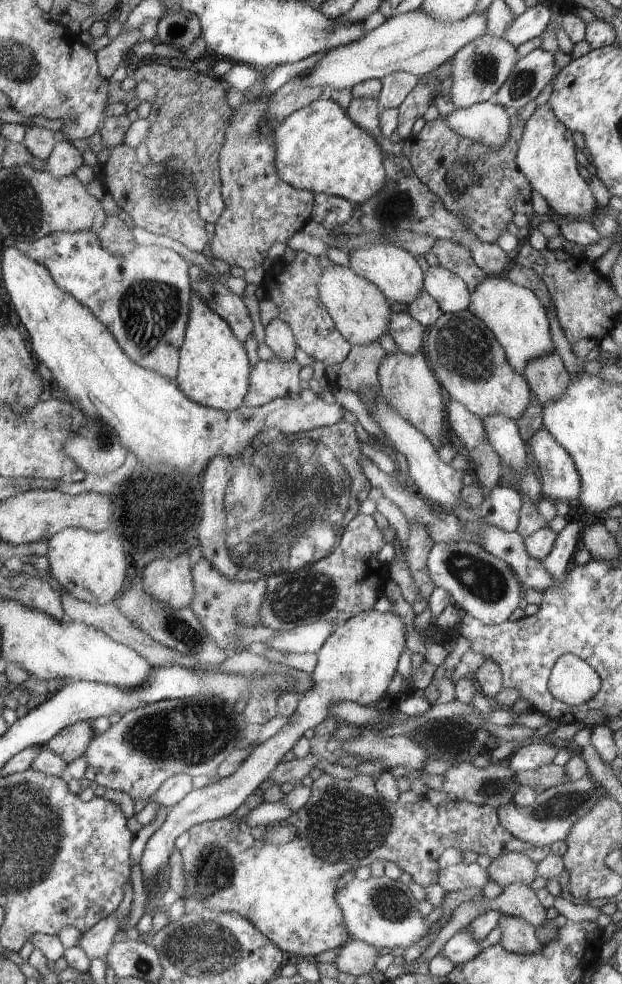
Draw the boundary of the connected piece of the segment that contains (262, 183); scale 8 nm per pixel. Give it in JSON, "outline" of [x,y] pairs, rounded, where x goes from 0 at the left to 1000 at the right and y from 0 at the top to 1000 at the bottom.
{"outline":[[[437,69],[424,71],[420,78],[410,83],[408,89],[394,97],[391,105],[383,110],[383,120],[376,120],[376,128],[370,128],[370,144],[363,144],[363,152],[357,152],[357,185],[363,185],[363,213],[357,214],[355,221],[346,227],[346,235],[341,239],[338,256],[344,262],[360,264],[371,271],[386,270],[394,275],[421,268],[429,261],[432,252],[442,246],[466,244],[479,235],[486,235],[502,221],[503,209],[508,207],[508,197],[460,187],[445,176],[441,162],[445,160],[439,134],[442,131],[431,129],[426,124],[434,98],[420,104],[402,105],[420,90],[424,76]]]}

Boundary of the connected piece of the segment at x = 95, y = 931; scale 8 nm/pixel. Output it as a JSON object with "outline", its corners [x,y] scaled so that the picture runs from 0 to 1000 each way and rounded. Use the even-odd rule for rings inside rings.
{"outline":[[[178,929],[164,936],[158,936],[143,946],[133,947],[125,953],[124,961],[145,976],[150,974],[169,975],[182,960],[183,950],[193,946],[191,943],[193,939],[185,929]]]}

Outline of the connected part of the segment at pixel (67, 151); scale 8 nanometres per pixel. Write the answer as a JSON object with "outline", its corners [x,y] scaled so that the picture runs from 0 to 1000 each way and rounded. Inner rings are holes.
{"outline":[[[95,142],[72,165],[72,173],[90,181],[114,180],[135,167],[133,157],[113,143]]]}

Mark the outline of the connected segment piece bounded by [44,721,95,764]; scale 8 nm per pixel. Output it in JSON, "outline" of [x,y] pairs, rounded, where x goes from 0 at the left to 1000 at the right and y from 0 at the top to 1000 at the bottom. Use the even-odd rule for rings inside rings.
{"outline":[[[125,733],[98,742],[71,758],[92,766],[106,776],[113,776],[137,766],[138,759],[143,757],[151,744],[148,734]]]}

